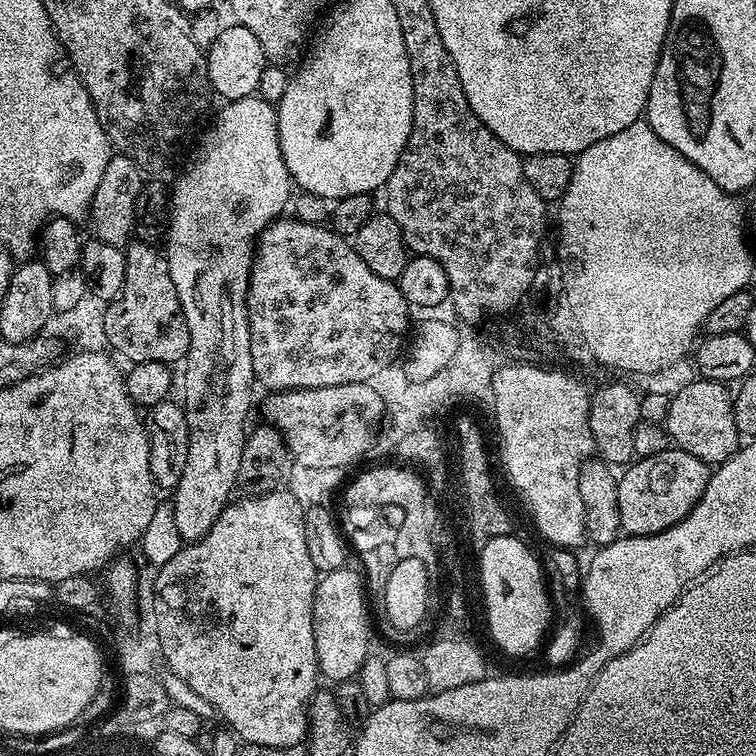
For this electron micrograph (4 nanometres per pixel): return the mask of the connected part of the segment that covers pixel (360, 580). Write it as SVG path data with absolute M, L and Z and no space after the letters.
M352 566L323 573L316 581L314 606L314 650L319 675L331 682L359 677L360 668L368 661L372 648L372 616L368 613L370 597L366 581Z

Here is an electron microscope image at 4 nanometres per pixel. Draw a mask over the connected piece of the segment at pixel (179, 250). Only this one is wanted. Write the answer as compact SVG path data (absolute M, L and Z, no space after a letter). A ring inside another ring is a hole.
M247 96L241 100L229 100L223 105L224 109L217 114L217 124L204 136L204 141L196 148L196 157L188 164L188 169L176 180L176 185L170 188L170 219L166 233L166 259L170 278L174 278L174 290L178 290L178 302L184 311L186 326L190 330L190 346L188 354L183 361L184 367L184 400L182 407L186 414L186 426L188 427L188 457L186 458L186 470L182 470L182 478L174 490L176 501L171 501L174 512L174 522L178 526L178 533L184 542L200 540L218 522L218 518L233 499L232 491L237 491L240 479L240 467L242 466L242 450L246 433L249 431L248 411L252 408L252 388L257 387L256 375L254 374L254 358L250 358L250 322L248 321L248 282L252 278L252 262L256 258L256 245L260 235L272 225L272 221L281 219L280 212L289 207L290 197L294 192L292 177L288 175L286 162L280 149L278 138L278 122L276 121L276 108L270 102L266 102L261 96Z

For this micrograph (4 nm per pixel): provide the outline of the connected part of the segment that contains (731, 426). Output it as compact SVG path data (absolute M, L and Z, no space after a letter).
M696 378L693 384L686 385L670 399L666 427L671 443L709 466L725 464L742 444L740 431L734 422L734 396L724 388L727 387L719 380Z

